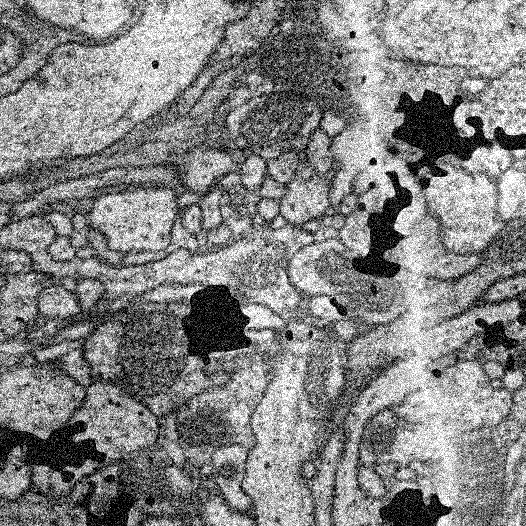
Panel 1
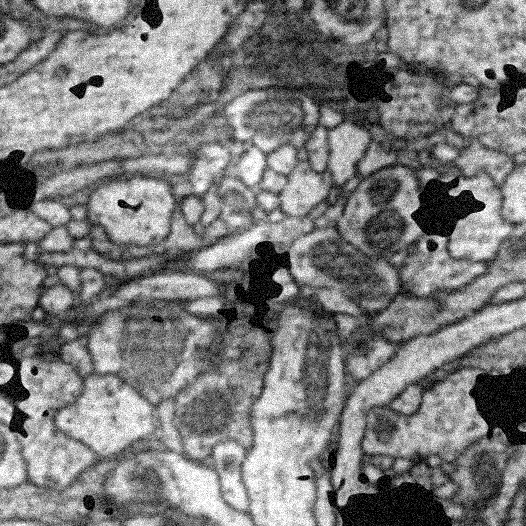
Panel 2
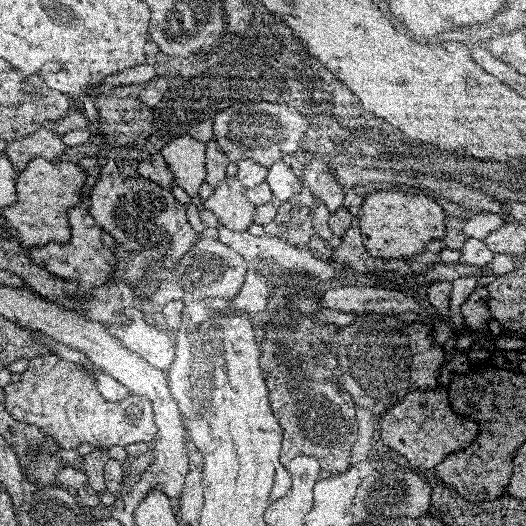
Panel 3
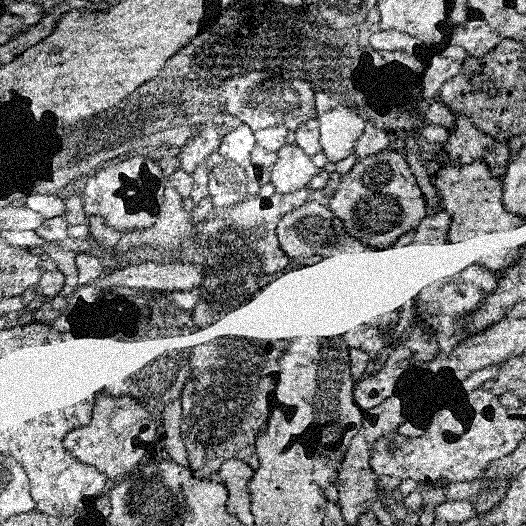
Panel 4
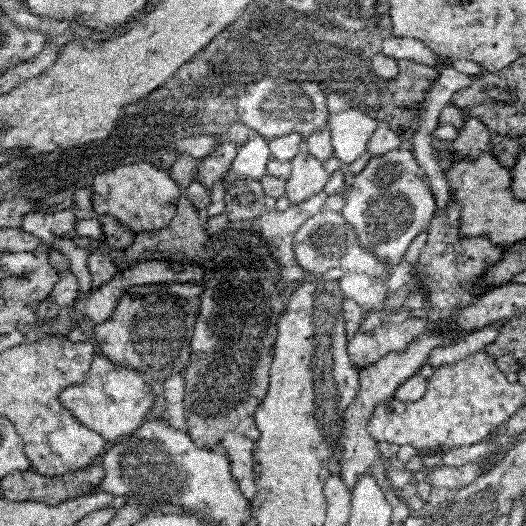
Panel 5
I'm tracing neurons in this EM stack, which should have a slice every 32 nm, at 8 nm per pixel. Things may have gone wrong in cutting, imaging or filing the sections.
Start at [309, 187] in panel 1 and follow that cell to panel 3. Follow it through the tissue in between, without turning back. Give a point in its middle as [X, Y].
[229, 202]

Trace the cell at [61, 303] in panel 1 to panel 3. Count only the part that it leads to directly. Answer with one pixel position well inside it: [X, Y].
[474, 312]

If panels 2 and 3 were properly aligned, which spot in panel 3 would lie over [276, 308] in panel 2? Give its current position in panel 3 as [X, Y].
[256, 321]

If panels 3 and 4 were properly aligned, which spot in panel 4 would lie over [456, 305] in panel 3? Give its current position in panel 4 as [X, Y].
[69, 274]

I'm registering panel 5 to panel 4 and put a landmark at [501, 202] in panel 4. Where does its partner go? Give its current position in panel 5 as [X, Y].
[508, 192]

